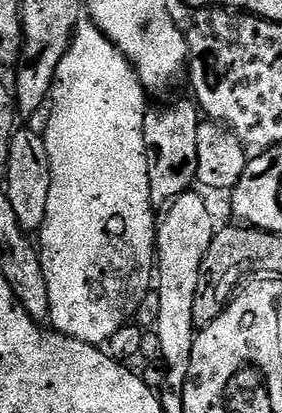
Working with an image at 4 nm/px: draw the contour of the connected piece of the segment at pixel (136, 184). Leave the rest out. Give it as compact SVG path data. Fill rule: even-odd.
M80 24L75 28L75 35L71 38L71 46L65 52L65 56L61 60L61 64L57 68L55 73L55 85L51 87L49 95L49 111L51 115L47 118L47 130L42 131L43 139L45 140L45 152L49 152L49 168L51 169L51 187L49 188L49 208L45 208L45 220L43 221L43 227L37 231L37 249L39 252L39 259L43 265L43 271L45 272L45 284L49 284L49 304L51 305L51 316L49 319L50 325L54 327L58 333L65 335L66 338L76 338L82 342L88 342L90 346L102 347L112 336L113 332L117 332L122 326L128 325L134 319L137 311L139 311L139 305L141 300L145 300L147 294L152 293L153 290L153 275L157 270L157 255L155 253L155 235L157 233L157 210L151 205L150 190L149 190L149 167L146 163L146 148L145 148L145 118L149 109L148 91L143 89L141 80L139 79L138 72L135 71L135 67L131 65L130 60L120 52L116 46L106 38L103 33L96 28L93 24Z

